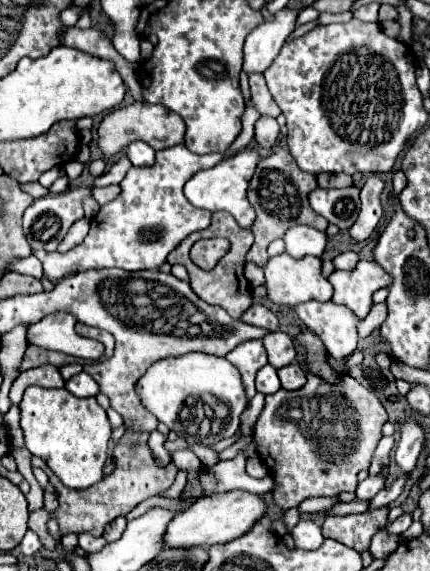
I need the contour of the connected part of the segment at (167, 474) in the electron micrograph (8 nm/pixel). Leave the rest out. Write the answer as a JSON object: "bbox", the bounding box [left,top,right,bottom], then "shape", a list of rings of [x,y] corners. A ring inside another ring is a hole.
{"bbox":[29,430,177,550],"shape":[[[127,430],[125,436],[121,438],[121,442],[115,446],[115,450],[119,450],[119,468],[115,468],[111,474],[107,474],[103,480],[99,480],[97,484],[85,488],[85,490],[75,490],[75,488],[67,488],[61,484],[61,480],[51,472],[49,474],[49,482],[55,486],[55,492],[57,492],[57,500],[59,500],[59,508],[51,514],[51,512],[45,512],[45,510],[37,510],[37,512],[31,512],[29,516],[29,528],[33,532],[39,534],[41,542],[43,542],[43,548],[47,550],[53,550],[55,548],[55,538],[47,532],[45,528],[45,522],[55,516],[57,522],[59,522],[59,530],[61,530],[61,536],[67,534],[67,532],[75,532],[75,534],[81,534],[81,532],[89,532],[93,536],[103,536],[105,532],[105,526],[115,520],[117,516],[125,516],[129,510],[133,510],[139,502],[155,496],[155,494],[163,494],[173,482],[175,482],[175,474],[177,474],[177,468],[175,464],[167,464],[167,466],[159,466],[155,464],[155,458],[151,456],[151,452],[147,452],[145,446],[141,446],[137,452],[131,452],[131,444],[133,442],[141,442],[145,444],[143,436],[149,436],[149,434],[139,434],[139,436],[131,436],[131,432]]]}

